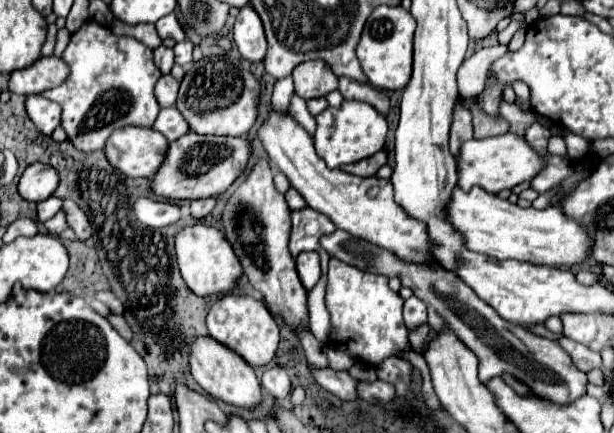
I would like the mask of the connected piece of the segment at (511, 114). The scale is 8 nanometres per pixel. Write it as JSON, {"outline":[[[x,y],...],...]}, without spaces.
{"outline":[[[501,97],[501,103],[499,103],[501,107],[499,107],[499,111],[501,111],[501,115],[511,123],[511,133],[515,133],[515,135],[525,135],[525,129],[535,121],[535,115],[529,115],[529,113],[523,113],[523,111],[519,111],[513,103],[509,103],[509,101],[505,101],[503,97]]]}

